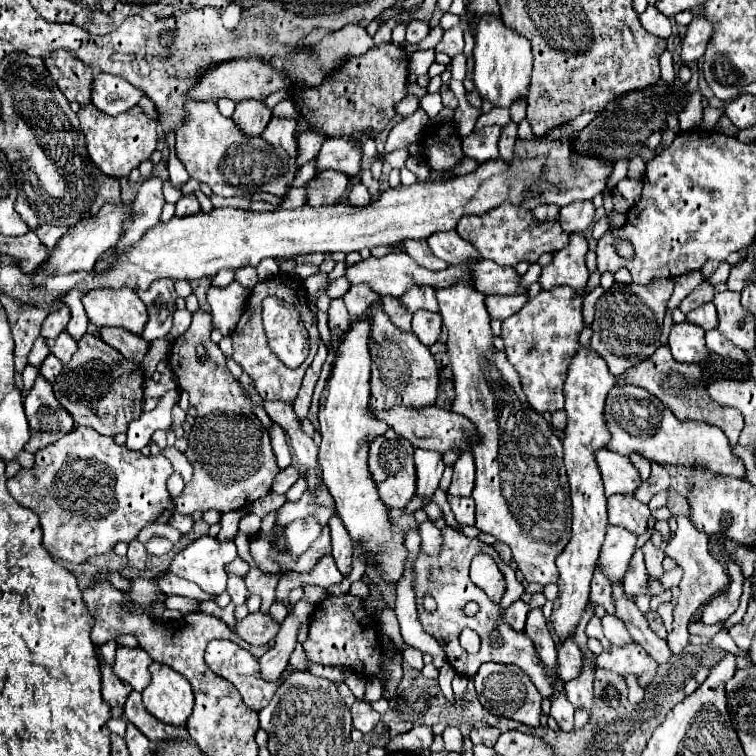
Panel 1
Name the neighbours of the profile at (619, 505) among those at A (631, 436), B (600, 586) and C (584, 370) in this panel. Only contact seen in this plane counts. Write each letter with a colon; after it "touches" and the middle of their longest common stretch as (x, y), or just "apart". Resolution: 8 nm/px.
A: apart
B: apart
C: touches (607, 512)

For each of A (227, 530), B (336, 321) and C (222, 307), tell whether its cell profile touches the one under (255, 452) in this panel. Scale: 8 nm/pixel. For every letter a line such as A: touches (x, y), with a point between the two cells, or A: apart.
A: touches (235, 510)
B: apart
C: touches (212, 319)

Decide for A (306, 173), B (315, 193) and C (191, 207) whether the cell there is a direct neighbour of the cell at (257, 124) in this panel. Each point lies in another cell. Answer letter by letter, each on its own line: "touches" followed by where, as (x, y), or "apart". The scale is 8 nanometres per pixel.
A: apart
B: apart
C: apart

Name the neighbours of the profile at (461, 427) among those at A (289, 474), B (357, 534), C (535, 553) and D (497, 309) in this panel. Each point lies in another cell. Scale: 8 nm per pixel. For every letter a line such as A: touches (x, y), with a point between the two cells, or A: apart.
A: apart
B: touches (377, 418)
C: touches (464, 417)
D: apart

